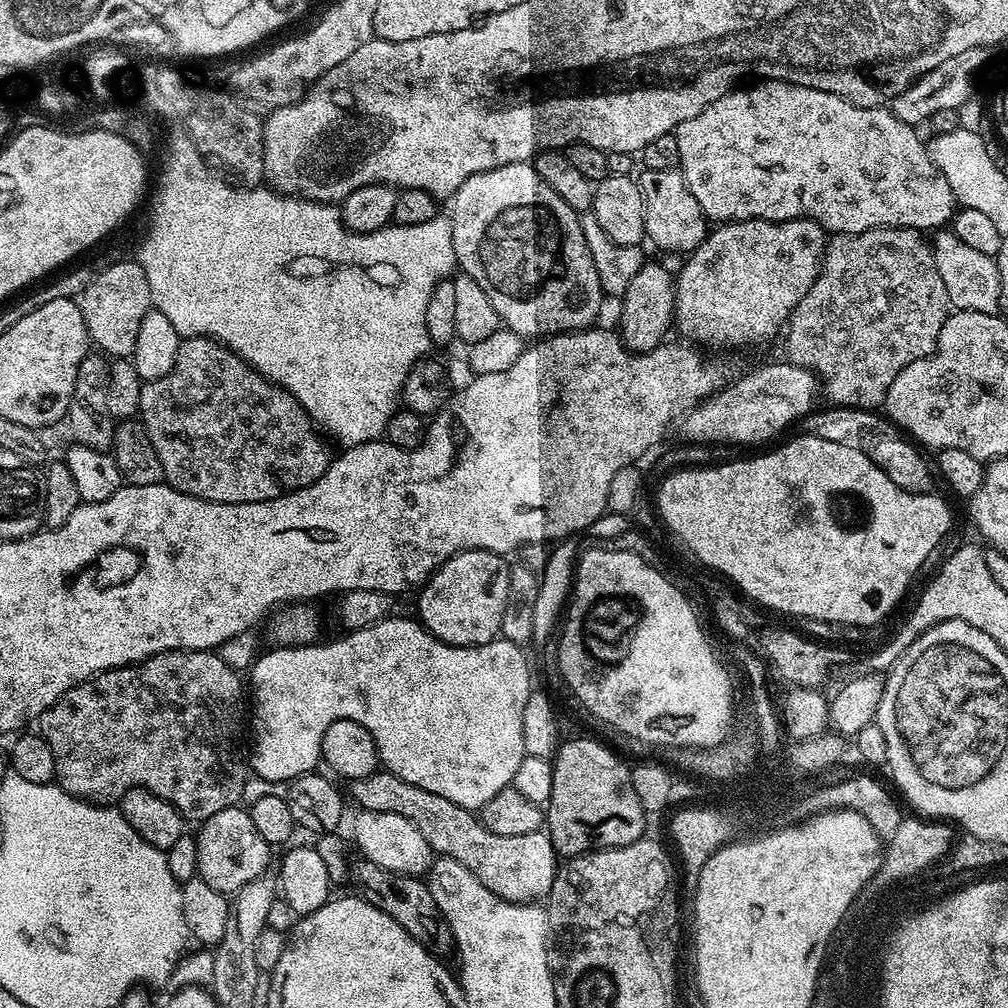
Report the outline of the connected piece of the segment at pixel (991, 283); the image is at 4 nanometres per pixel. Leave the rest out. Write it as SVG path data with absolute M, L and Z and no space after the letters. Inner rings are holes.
M940 230L931 237L932 253L934 254L934 266L938 266L938 274L942 277L942 283L946 286L949 305L953 309L962 312L977 312L978 314L997 314L1000 312L1000 279L998 278L998 266L993 257L981 254L973 250L967 242L962 242L958 234L951 230Z

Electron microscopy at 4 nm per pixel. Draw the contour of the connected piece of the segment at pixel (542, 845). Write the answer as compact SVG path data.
M385 768L366 778L351 781L349 788L353 798L360 804L358 806L365 811L398 813L410 817L418 830L422 830L422 838L426 838L433 853L462 862L462 866L473 872L482 886L503 900L540 902L554 886L558 853L547 831L494 834L486 830L475 811L450 802L450 798L442 798L442 794L422 790L420 786Z

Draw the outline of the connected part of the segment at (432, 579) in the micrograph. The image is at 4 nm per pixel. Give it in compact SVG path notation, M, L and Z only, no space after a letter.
M471 548L454 554L437 568L419 589L418 619L429 632L447 644L485 644L500 636L502 614L506 614L510 578L509 561L501 553Z

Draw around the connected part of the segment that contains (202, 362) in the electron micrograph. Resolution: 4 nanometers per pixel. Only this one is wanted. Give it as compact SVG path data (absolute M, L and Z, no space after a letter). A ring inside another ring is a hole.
M211 336L187 337L180 345L180 351L177 354L173 368L164 377L141 383L138 416L146 430L148 440L152 444L152 449L158 454L158 462L162 462L166 483L171 488L190 494L194 498L202 498L219 504L266 502L279 496L285 496L288 492L318 482L318 478L322 478L322 474L326 474L326 470L332 465L334 459L334 452L328 449L329 441L318 431L317 425L308 417L304 407L286 389L281 388L279 384L273 384L271 380L267 380L262 373L250 367L237 352L231 352L227 344L221 344L220 341L212 339Z

